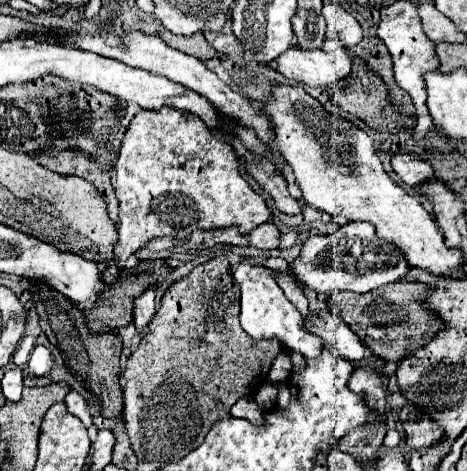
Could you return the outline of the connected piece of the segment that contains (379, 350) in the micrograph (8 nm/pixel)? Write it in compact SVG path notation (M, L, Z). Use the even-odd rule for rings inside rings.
M400 281L400 283L390 283L384 287L378 287L376 291L368 291L364 295L356 295L356 293L332 293L328 299L328 307L336 313L342 315L342 303L346 301L348 307L354 307L354 329L356 333L362 335L364 345L378 355L384 361L398 361L406 355L408 349L418 349L422 345L426 345L436 331L440 331L442 321L428 313L422 303L426 299L428 287L424 283L408 283L408 281Z

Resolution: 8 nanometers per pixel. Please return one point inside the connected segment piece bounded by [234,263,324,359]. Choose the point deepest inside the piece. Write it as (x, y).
(265, 313)

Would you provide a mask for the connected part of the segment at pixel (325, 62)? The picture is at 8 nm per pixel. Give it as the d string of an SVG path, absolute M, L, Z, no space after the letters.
M336 41L336 49L330 51L302 51L292 45L274 59L274 65L276 71L298 83L306 83L310 87L330 87L350 73L352 63L344 45Z

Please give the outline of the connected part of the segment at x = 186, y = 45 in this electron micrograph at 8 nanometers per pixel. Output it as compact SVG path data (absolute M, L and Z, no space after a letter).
M164 29L164 31L160 33L160 37L162 37L170 47L180 49L182 53L190 53L190 55L200 57L200 59L206 59L206 55L208 55L208 59L216 55L216 51L208 45L208 41L204 39L202 33L196 33L196 35L192 35L192 37L182 37L182 35L174 35L174 33L170 33L170 31Z

